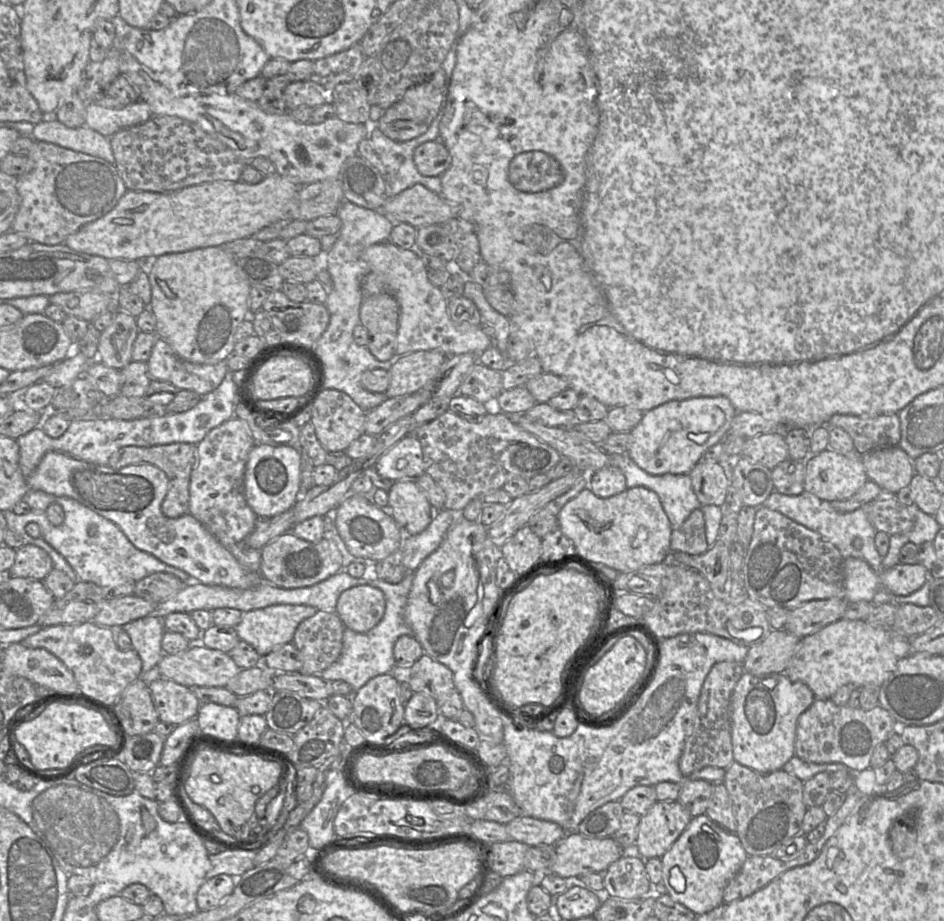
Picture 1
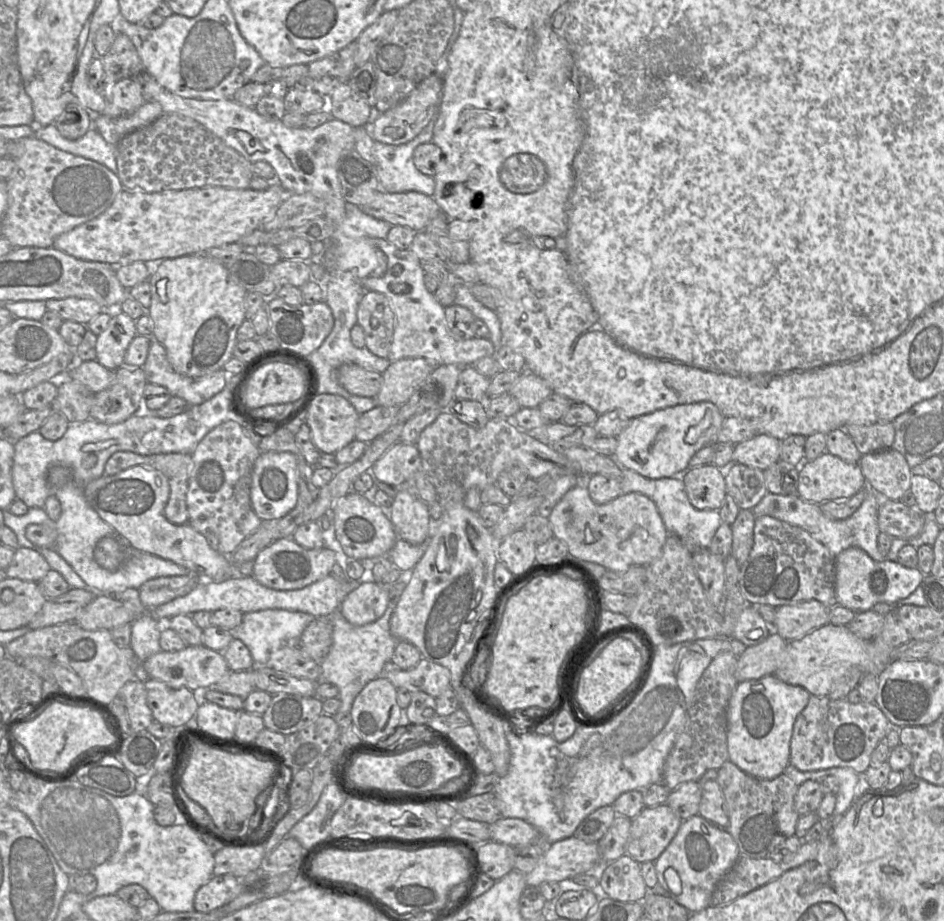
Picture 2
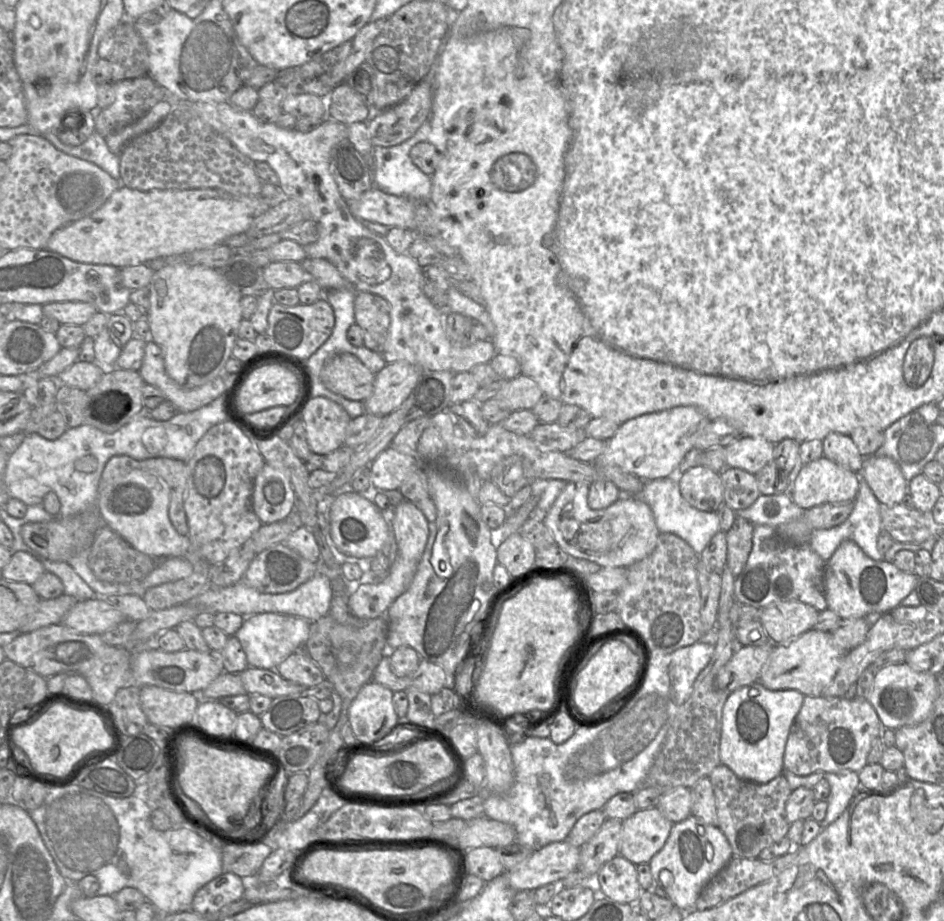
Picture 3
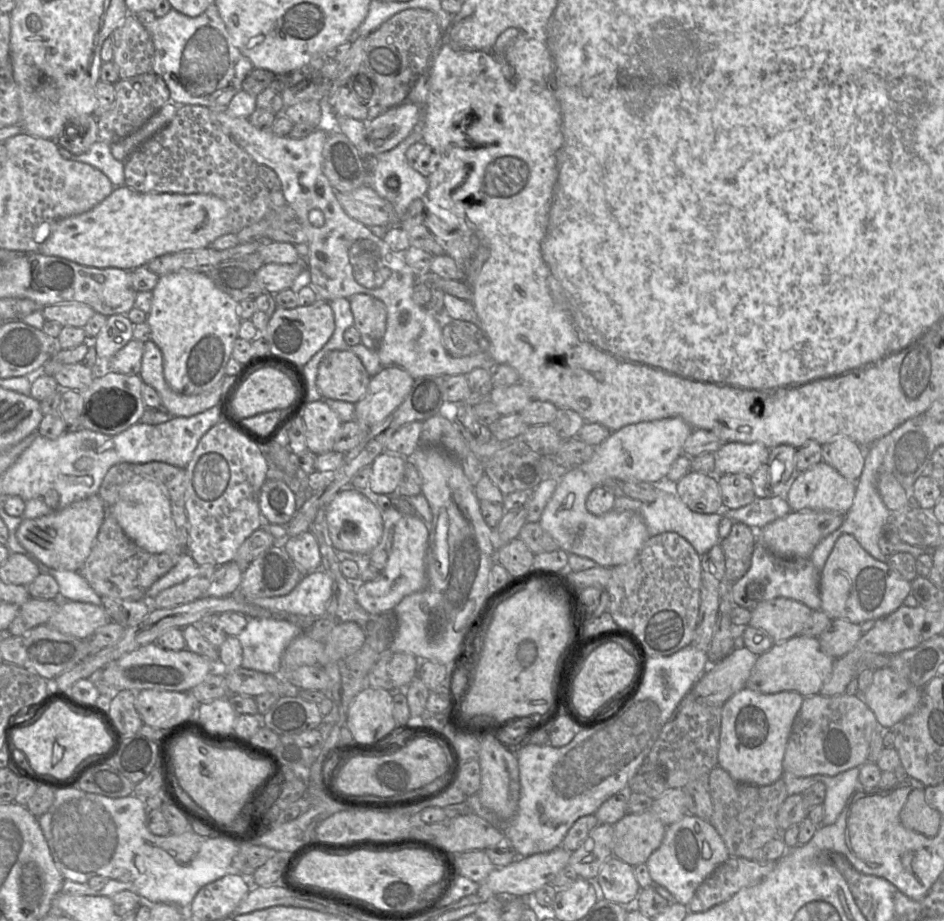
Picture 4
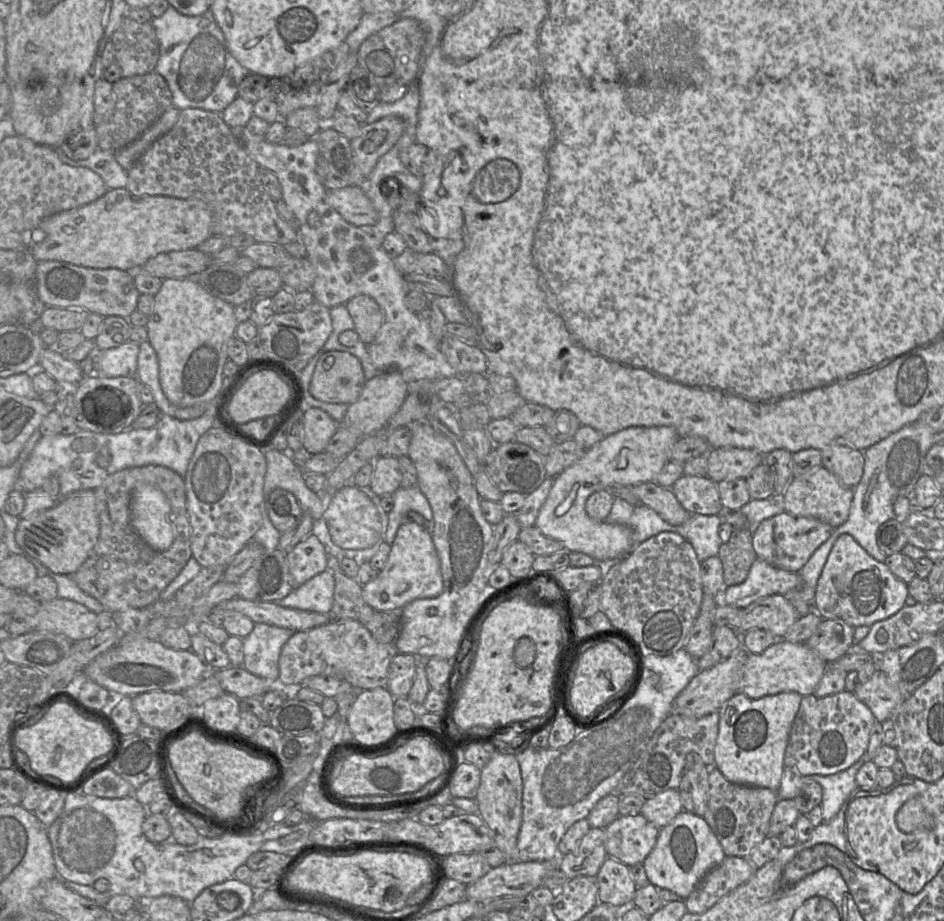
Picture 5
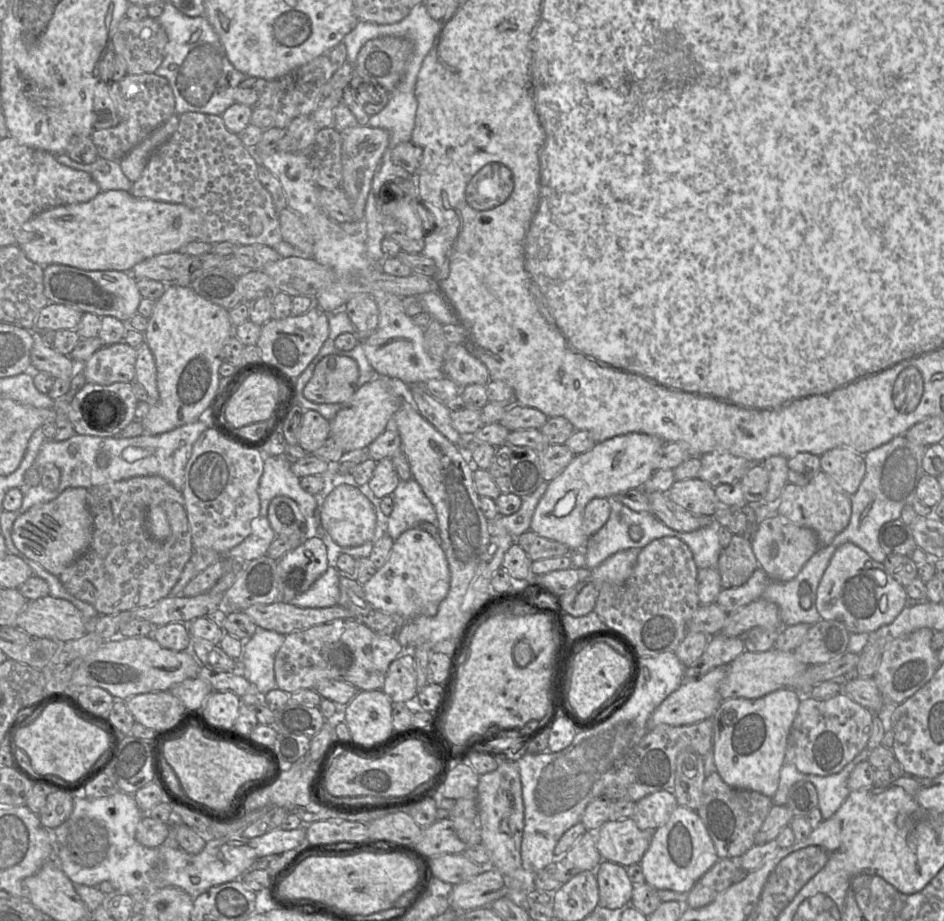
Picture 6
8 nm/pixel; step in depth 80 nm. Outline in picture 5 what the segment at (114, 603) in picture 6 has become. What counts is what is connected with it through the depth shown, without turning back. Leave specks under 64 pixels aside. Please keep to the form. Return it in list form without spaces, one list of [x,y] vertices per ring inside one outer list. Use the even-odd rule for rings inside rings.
[[[159,465],[126,468],[107,476],[94,490],[94,494],[99,516],[99,536],[89,557],[72,575],[72,579],[83,592],[98,600],[110,613],[131,608],[144,609],[159,599],[160,593],[192,557],[184,478]],[[144,484],[158,488],[170,504],[174,541],[165,551],[157,551],[148,546],[131,525],[132,493],[137,486]]]

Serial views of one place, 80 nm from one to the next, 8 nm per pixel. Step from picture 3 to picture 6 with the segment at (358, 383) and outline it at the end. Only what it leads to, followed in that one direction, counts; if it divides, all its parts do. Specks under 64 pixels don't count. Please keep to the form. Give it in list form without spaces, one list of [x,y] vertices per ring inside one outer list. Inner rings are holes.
[[[330,354],[316,365],[303,395],[314,403],[343,404],[356,392],[358,378],[359,368],[353,358]]]

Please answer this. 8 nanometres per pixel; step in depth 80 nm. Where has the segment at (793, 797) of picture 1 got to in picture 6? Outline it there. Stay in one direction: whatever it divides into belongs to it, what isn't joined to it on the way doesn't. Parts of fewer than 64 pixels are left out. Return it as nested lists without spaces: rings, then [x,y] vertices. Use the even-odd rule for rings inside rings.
[[[715,771],[704,782],[702,803],[696,812],[708,830],[719,859],[739,859],[755,845],[755,836],[773,806],[772,798],[760,792],[733,788]]]

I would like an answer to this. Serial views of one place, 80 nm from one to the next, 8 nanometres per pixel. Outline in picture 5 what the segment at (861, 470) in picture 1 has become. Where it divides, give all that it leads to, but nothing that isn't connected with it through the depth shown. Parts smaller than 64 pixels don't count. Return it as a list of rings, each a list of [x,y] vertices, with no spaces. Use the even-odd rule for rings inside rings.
[[[824,466],[793,477],[782,494],[784,511],[797,517],[811,517],[829,524],[833,528],[842,525],[849,516],[854,488],[844,486]]]

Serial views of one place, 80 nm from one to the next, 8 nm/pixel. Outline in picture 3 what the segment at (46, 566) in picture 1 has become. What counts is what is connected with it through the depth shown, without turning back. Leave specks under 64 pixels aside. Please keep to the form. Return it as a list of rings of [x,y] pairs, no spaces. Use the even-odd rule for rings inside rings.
[[[13,552],[9,563],[1,569],[2,578],[9,581],[34,584],[45,572],[43,564],[27,552]]]

